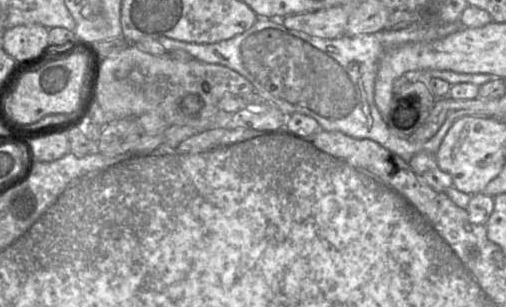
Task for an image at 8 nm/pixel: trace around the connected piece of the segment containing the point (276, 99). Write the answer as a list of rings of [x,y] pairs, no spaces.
[[[257,20],[244,33],[217,43],[187,43],[168,37],[160,37],[157,41],[167,49],[182,49],[199,61],[226,66],[238,72],[254,85],[255,92],[278,108],[285,116],[297,113],[310,116],[320,124],[323,130],[339,131],[353,138],[375,141],[408,163],[419,152],[426,151],[436,154],[443,139],[457,119],[446,118],[437,134],[425,142],[413,142],[409,138],[400,138],[392,134],[374,101],[374,86],[380,59],[386,51],[392,48],[406,43],[439,40],[464,28],[466,27],[458,20],[448,25],[436,27],[419,27],[417,24],[412,24],[402,30],[382,30],[354,37],[341,36],[335,39],[323,39],[287,29],[283,24]]]

